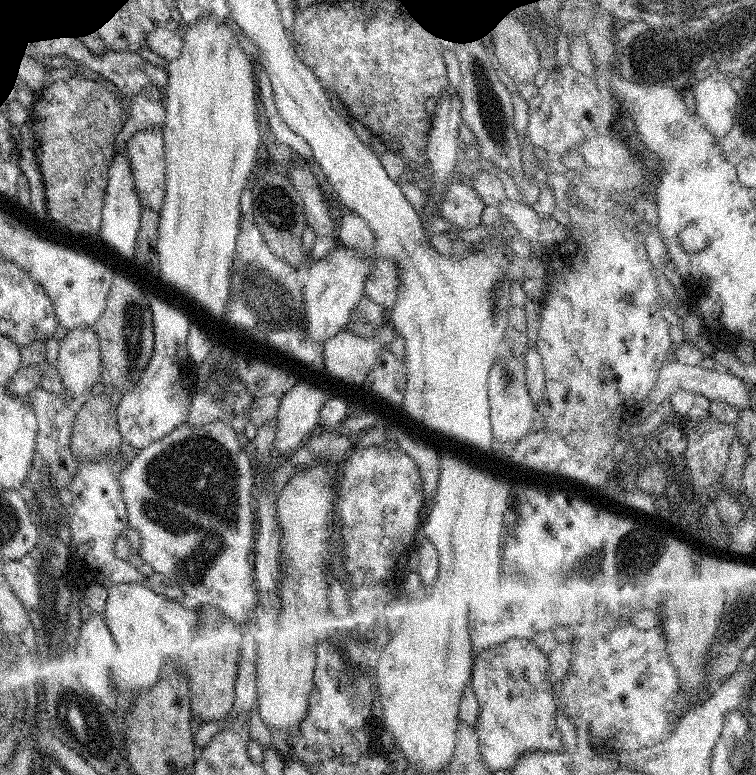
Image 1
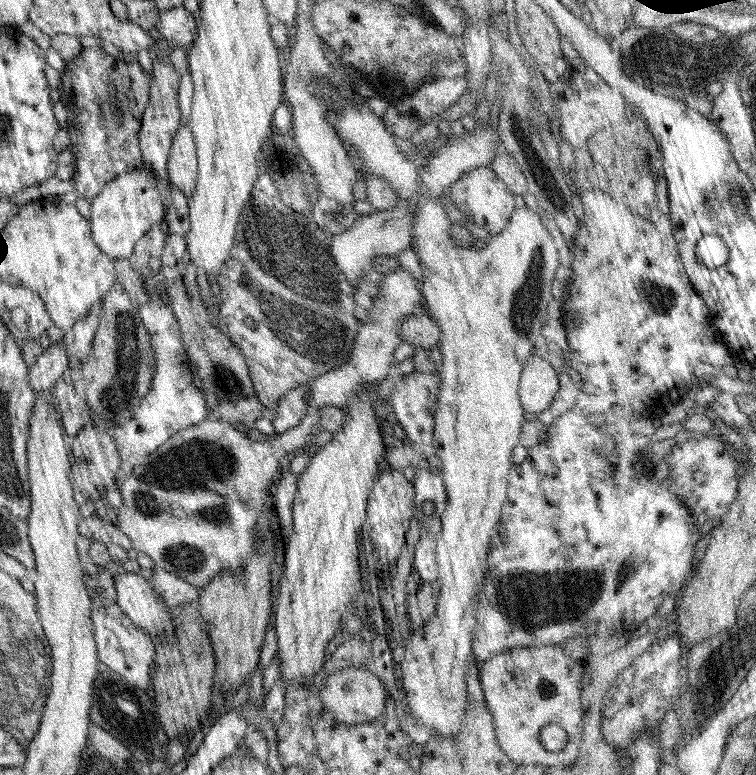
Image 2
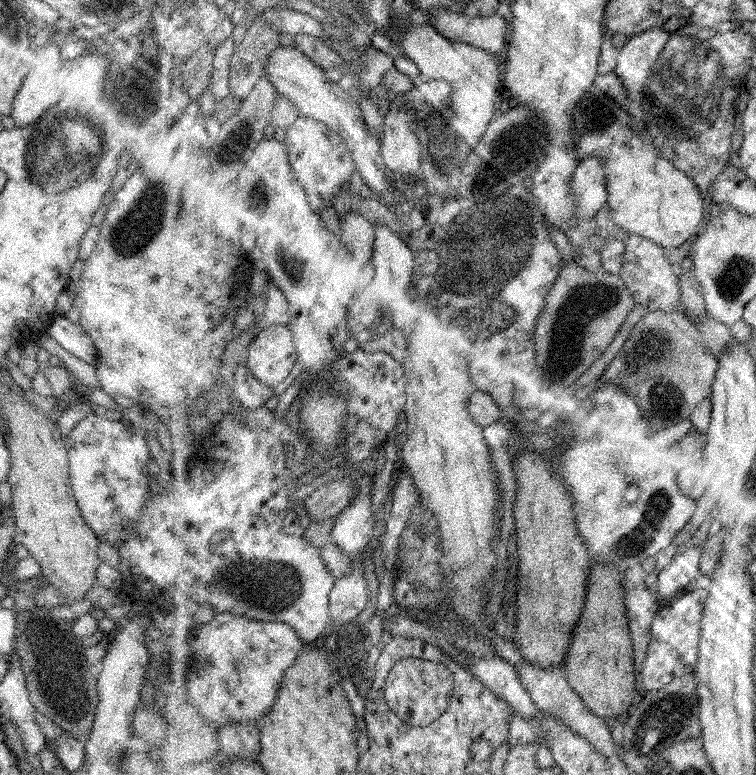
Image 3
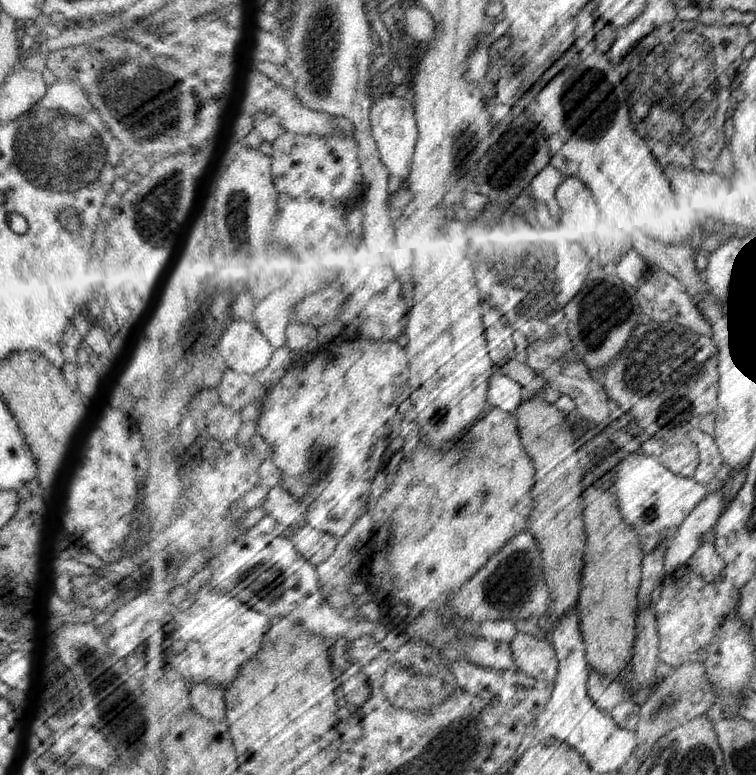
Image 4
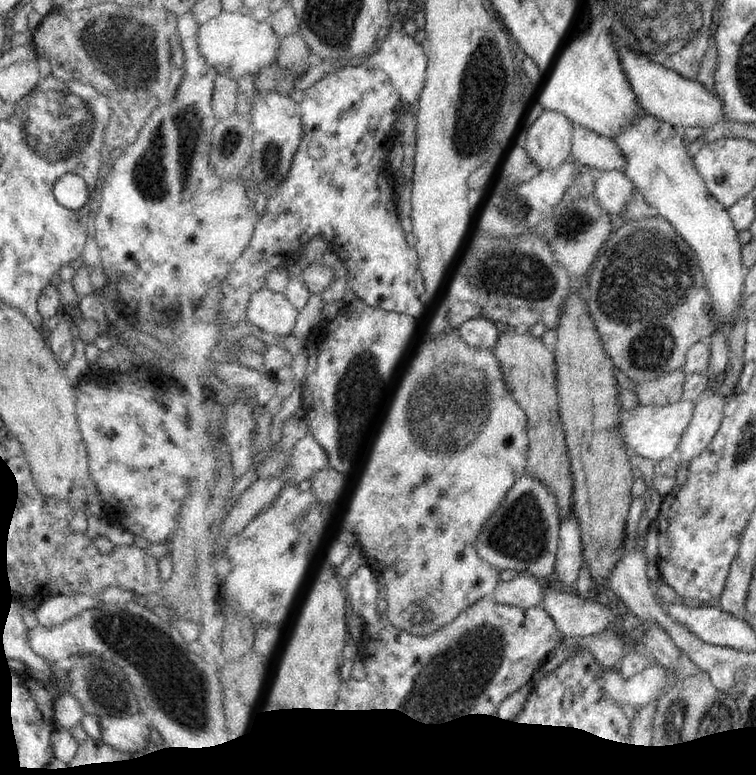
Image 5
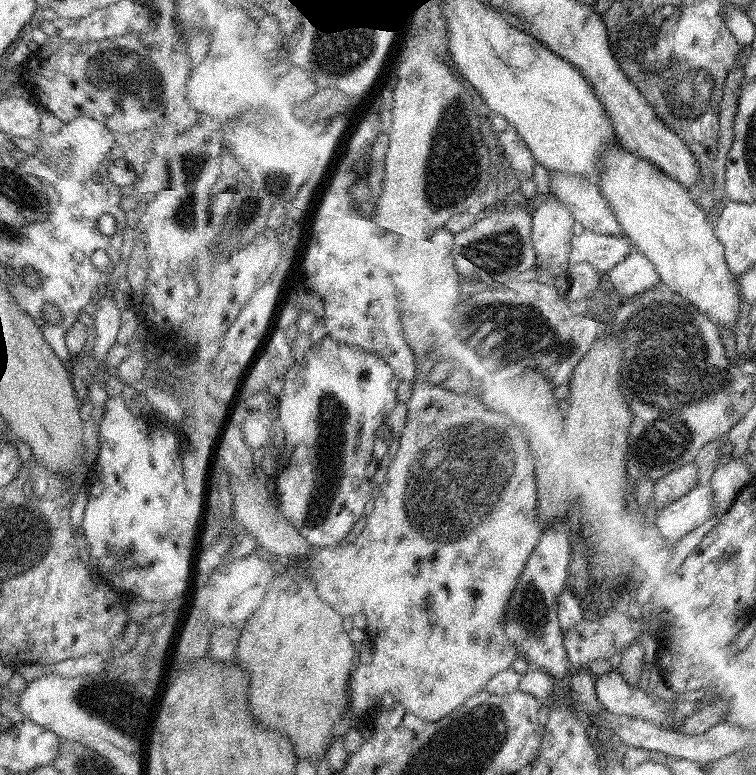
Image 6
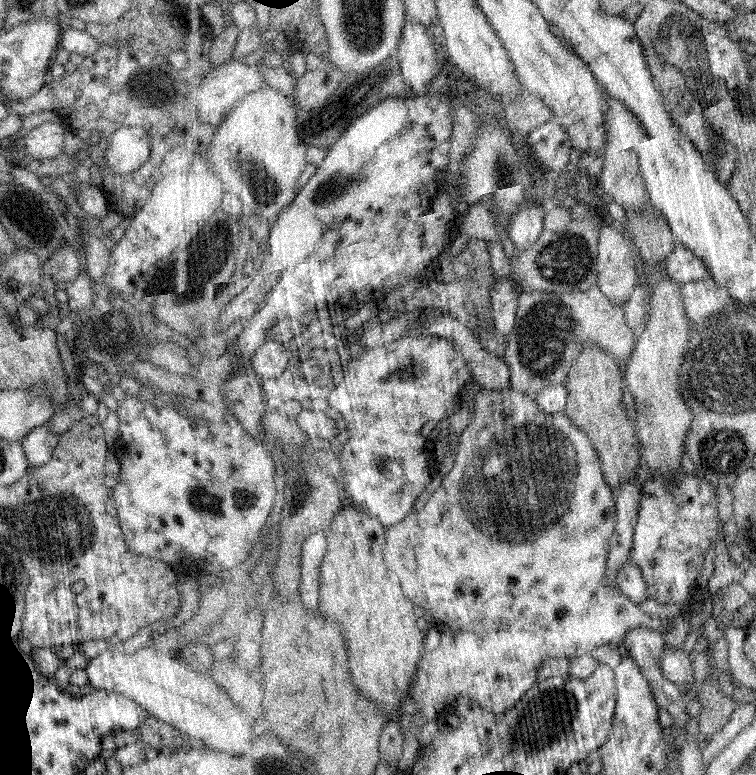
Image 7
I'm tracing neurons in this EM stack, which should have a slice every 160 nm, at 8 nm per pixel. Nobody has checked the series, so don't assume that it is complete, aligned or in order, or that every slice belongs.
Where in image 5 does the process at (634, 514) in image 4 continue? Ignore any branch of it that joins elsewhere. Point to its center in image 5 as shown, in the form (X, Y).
(654, 432)

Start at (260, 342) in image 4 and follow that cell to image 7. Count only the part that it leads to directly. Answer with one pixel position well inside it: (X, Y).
(271, 358)

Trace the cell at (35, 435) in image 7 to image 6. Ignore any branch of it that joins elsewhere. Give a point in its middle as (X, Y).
(4, 462)

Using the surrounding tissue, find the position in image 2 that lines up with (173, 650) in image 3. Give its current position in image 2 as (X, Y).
(601, 677)

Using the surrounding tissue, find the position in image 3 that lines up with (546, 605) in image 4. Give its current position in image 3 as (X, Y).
(537, 618)

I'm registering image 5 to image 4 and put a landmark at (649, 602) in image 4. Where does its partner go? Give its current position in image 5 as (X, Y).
(644, 544)

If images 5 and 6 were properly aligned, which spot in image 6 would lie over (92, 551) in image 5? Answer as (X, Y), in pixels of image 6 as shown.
(81, 610)

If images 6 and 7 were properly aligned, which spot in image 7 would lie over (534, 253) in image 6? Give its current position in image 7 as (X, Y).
(603, 260)

